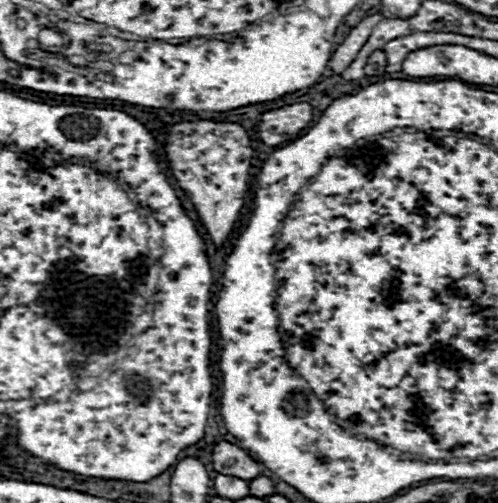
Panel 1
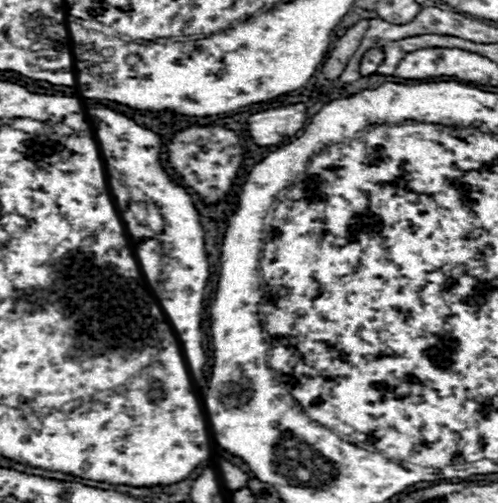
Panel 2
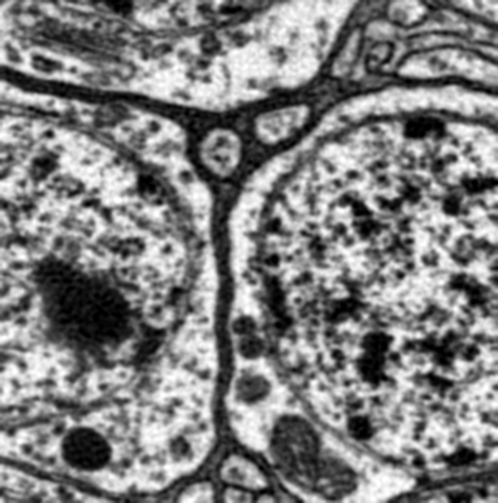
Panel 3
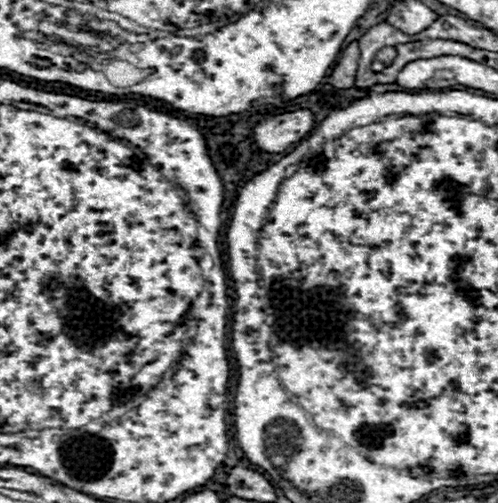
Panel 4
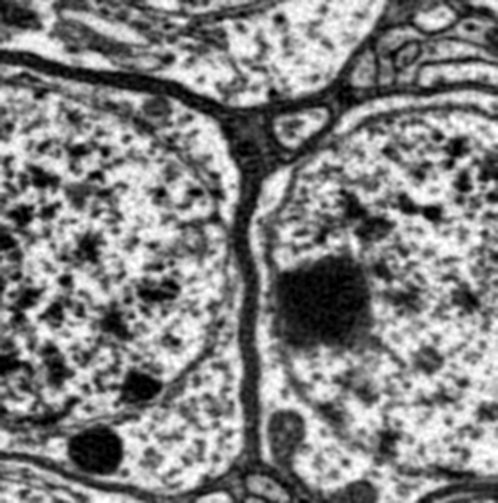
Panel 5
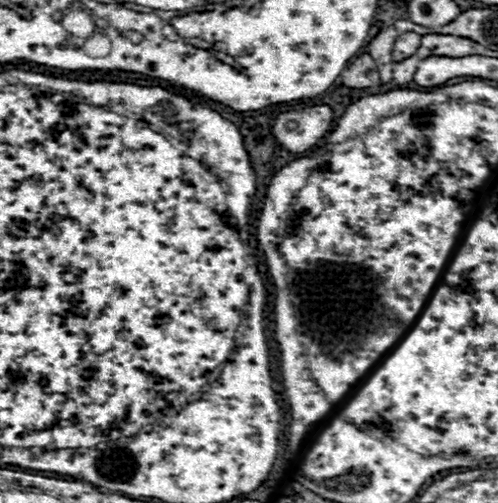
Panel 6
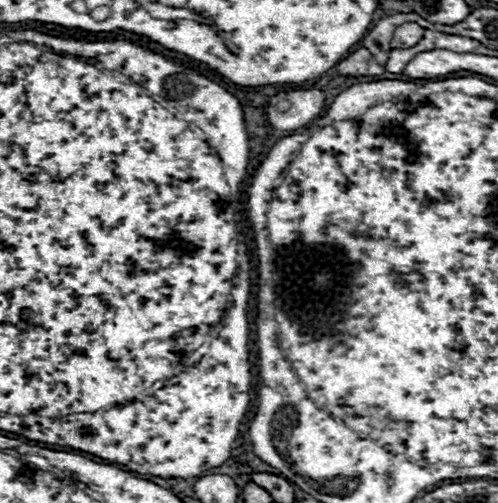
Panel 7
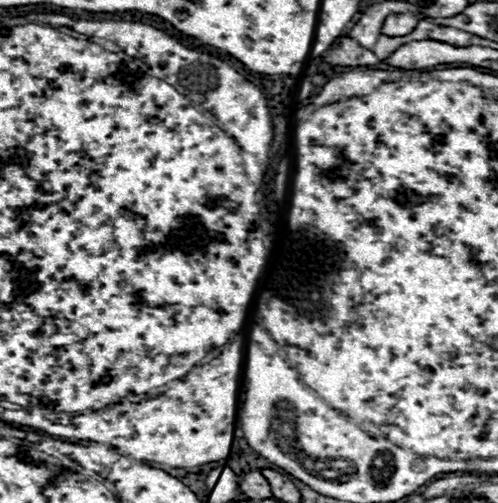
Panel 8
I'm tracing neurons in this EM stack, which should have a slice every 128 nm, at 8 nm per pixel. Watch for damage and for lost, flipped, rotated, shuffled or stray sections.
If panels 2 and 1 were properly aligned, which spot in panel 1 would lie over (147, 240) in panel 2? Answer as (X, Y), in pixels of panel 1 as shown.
(160, 237)

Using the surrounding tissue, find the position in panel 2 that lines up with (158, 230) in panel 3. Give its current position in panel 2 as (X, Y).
(145, 233)

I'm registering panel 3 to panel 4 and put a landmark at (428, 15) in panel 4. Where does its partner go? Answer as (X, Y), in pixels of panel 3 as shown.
(425, 9)

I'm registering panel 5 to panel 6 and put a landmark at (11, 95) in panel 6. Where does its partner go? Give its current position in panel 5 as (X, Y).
(14, 82)

